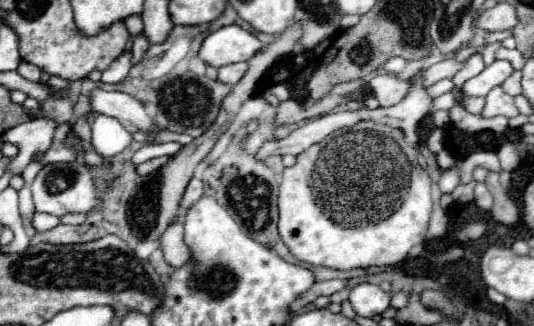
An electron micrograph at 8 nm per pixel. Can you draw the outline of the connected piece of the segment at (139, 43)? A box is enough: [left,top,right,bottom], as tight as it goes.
[131,32,149,64]

